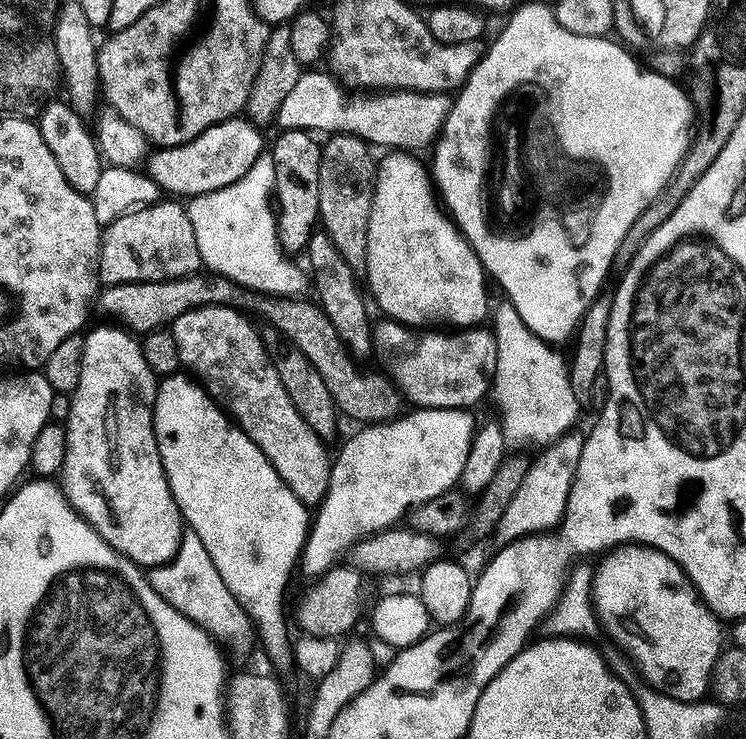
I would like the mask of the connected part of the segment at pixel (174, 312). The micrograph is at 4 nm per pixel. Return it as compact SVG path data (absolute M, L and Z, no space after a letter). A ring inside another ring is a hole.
M197 274L184 280L163 280L153 284L113 284L99 293L98 308L140 338L152 332L171 329L176 320L190 310L235 308L249 313L257 312L262 319L268 320L264 322L278 329L287 340L294 342L294 346L298 346L298 350L302 350L302 354L306 354L306 358L310 358L310 362L314 362L318 374L322 374L322 382L326 382L326 390L330 390L337 409L345 417L348 415L350 419L357 420L360 426L386 424L389 420L397 419L406 408L400 389L379 371L363 372L360 369L363 367L343 344L327 314L315 303L307 304L306 301L304 298L262 296L241 288L225 276Z

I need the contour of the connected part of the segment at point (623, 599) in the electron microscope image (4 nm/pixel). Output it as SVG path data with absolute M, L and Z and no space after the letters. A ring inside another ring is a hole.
M625 544L621 547L611 549L611 551L609 551L601 560L604 561L601 562L600 569L597 570L596 576L594 576L594 579L592 580L592 598L595 601L594 612L598 617L598 620L600 616L601 622L604 623L605 630L612 635L613 642L633 660L629 661L635 665L640 675L644 677L646 683L654 690L658 690L662 694L666 694L678 702L686 702L687 704L701 703L701 701L707 697L704 695L709 695L712 686L712 675L716 669L716 663L726 644L726 632L725 629L724 632L720 629L720 627L722 627L720 617L710 611L703 600L700 599L700 593L696 591L689 576L687 576L669 556L662 554L657 548L645 548L643 544Z

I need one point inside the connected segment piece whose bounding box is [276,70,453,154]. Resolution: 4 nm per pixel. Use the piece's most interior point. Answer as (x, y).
(408, 122)

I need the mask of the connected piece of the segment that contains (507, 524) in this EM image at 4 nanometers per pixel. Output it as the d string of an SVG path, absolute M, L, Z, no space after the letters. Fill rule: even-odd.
M571 432L547 447L537 461L529 467L526 480L518 494L507 507L502 522L496 528L494 536L499 545L505 546L527 536L555 531L568 511L569 496L572 493L574 478L577 476L578 463L582 458L585 439Z

